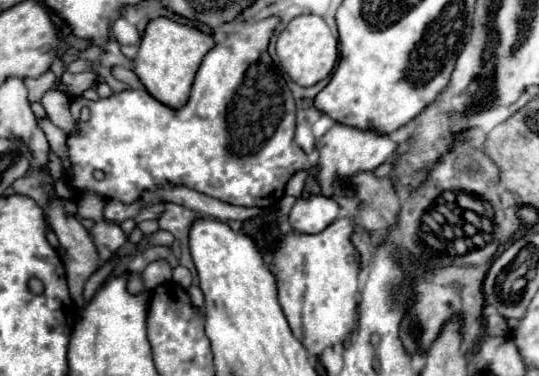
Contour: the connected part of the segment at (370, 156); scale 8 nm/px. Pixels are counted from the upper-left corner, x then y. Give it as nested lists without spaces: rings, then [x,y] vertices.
[[[335,124],[317,144],[315,150],[319,152],[317,164],[315,164],[315,180],[321,186],[321,194],[331,197],[333,195],[333,184],[339,178],[347,178],[347,176],[355,176],[359,172],[369,172],[375,170],[377,166],[381,166],[385,160],[393,158],[397,144],[389,138],[389,136],[381,136],[375,132],[363,132],[351,126],[343,126],[343,124]]]

